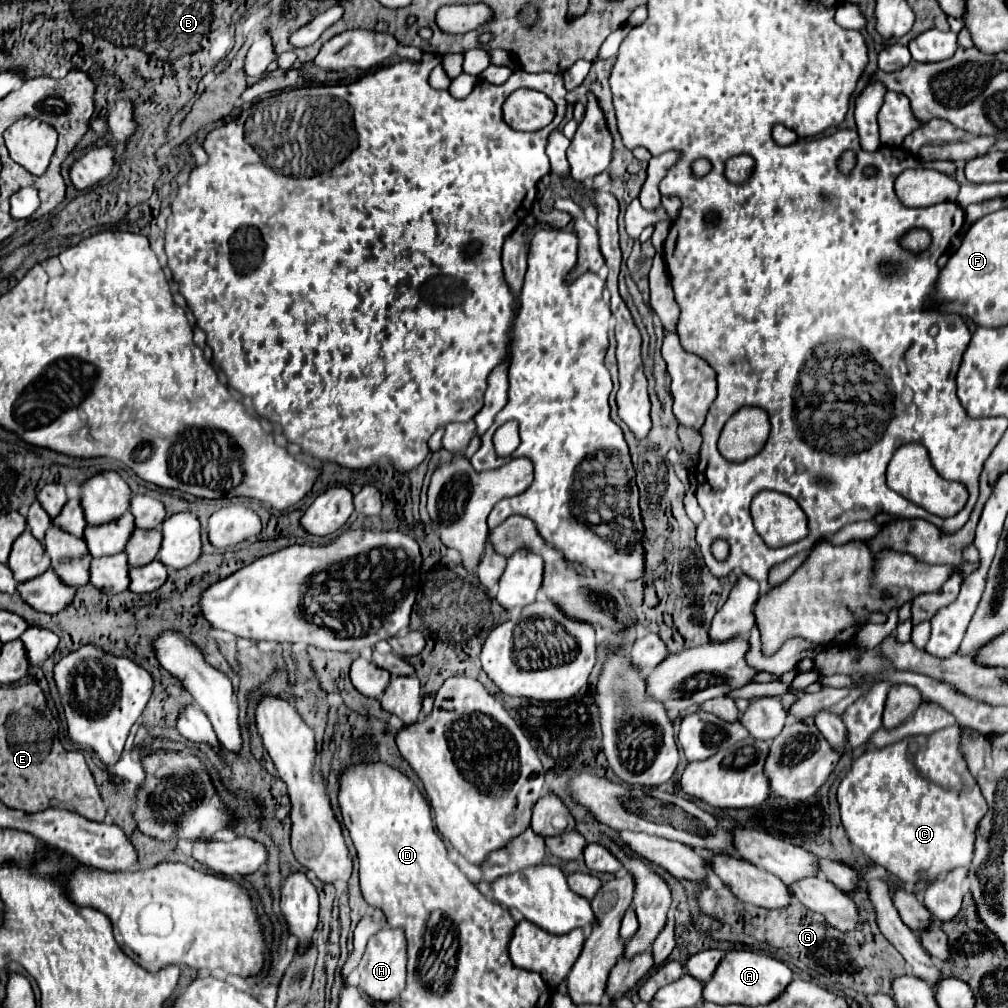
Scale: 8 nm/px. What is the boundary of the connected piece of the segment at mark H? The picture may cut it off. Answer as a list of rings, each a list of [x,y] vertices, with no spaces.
[[[385,927],[379,933],[375,933],[365,949],[365,955],[357,967],[359,971],[359,987],[363,993],[373,1001],[397,1001],[401,991],[405,989],[405,963],[407,963],[407,951],[405,951],[405,935],[401,929]]]

